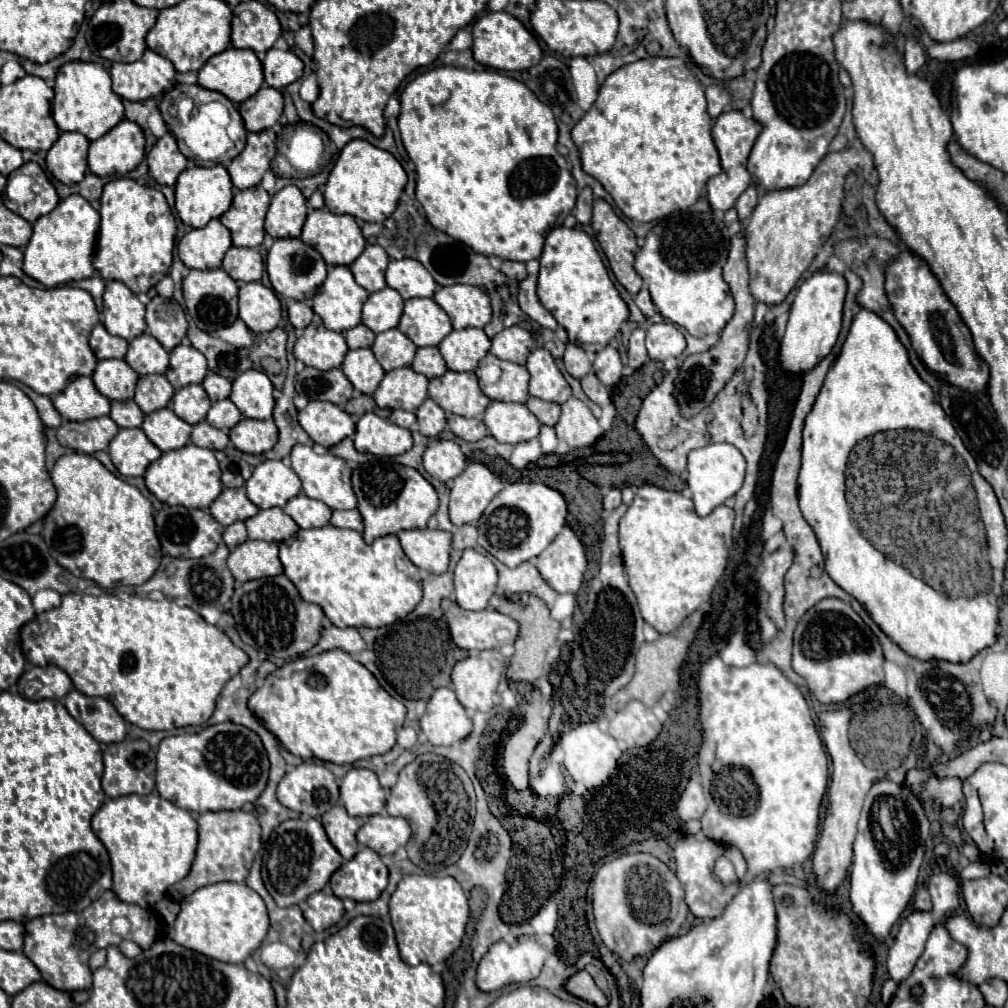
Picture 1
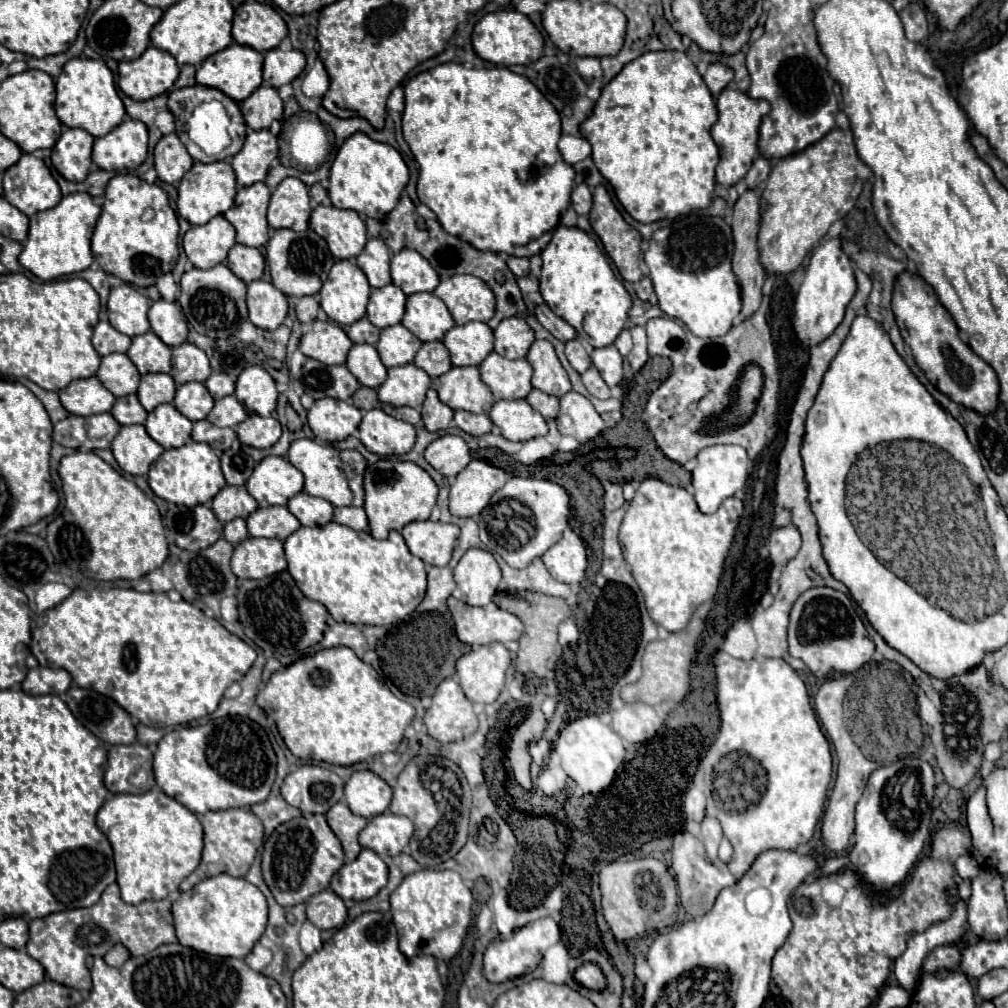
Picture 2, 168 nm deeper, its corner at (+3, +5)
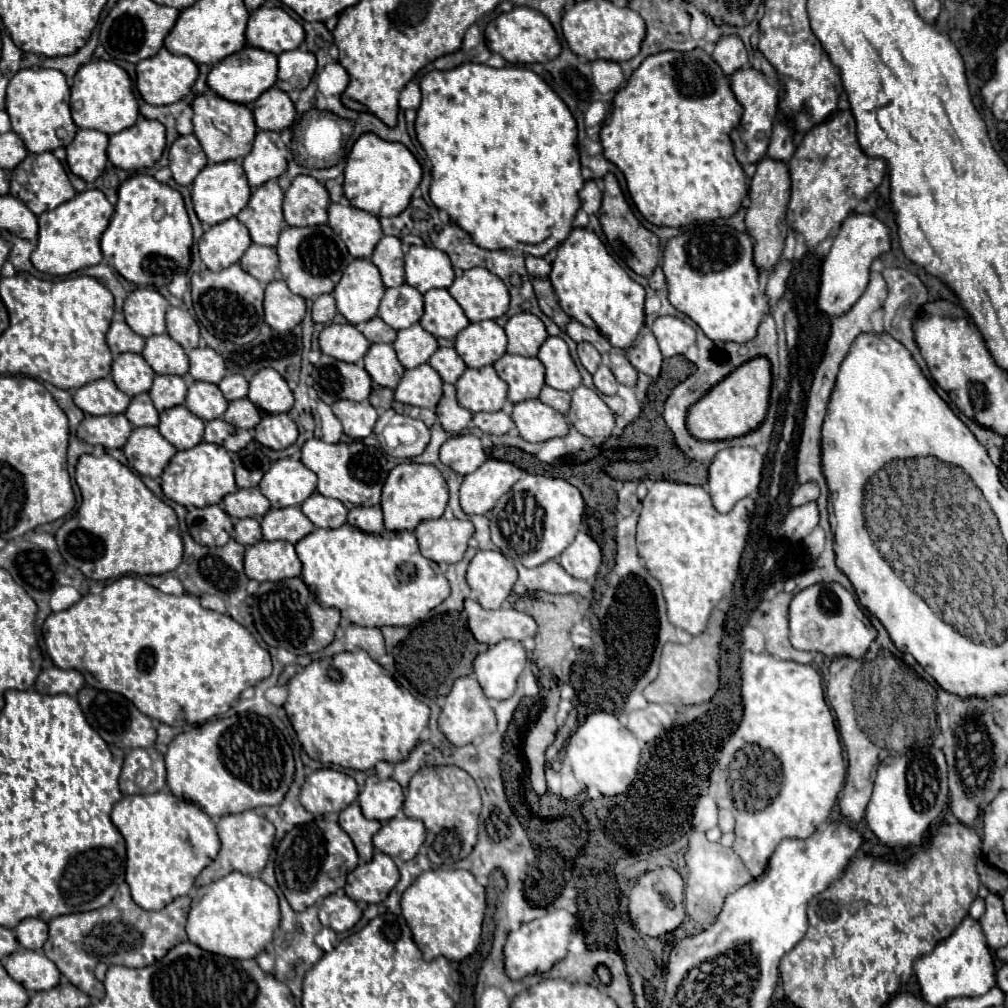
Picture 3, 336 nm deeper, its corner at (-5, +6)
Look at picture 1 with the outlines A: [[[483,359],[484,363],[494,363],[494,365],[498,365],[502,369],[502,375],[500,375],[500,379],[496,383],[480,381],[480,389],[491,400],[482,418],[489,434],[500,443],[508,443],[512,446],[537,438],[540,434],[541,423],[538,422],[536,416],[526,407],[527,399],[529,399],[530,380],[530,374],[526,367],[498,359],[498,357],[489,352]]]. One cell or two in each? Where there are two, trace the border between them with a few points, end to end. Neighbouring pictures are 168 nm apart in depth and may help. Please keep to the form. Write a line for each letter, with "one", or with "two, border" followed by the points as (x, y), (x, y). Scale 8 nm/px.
A: two, border (491, 401), (517, 401), (525, 404)

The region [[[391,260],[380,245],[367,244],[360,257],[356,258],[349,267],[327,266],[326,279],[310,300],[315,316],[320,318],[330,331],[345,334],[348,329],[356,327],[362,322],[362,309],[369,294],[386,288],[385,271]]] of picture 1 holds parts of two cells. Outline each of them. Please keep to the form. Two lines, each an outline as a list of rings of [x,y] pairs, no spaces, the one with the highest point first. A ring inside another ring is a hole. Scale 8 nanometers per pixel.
[[[367,244],[360,257],[349,265],[356,283],[368,294],[386,288],[385,271],[392,259],[377,244]]]
[[[327,266],[326,279],[311,298],[312,311],[330,331],[345,334],[348,329],[362,322],[362,309],[369,294],[356,283],[352,271],[346,266]]]

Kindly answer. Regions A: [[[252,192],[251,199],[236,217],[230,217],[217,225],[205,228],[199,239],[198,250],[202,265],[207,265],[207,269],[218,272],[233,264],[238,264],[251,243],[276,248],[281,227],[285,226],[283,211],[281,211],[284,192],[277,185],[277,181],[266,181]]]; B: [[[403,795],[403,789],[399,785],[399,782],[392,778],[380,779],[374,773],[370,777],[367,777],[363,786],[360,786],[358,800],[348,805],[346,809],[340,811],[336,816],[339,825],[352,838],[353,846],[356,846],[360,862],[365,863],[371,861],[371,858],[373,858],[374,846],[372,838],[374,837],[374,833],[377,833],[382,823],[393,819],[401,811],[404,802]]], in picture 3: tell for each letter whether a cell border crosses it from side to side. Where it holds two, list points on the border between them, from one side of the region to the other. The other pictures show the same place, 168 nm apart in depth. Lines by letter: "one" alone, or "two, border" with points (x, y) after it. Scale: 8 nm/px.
A: two, border (235, 218), (248, 231), (252, 242)
B: two, border (358, 800), (360, 810), (369, 818), (378, 820), (381, 823)

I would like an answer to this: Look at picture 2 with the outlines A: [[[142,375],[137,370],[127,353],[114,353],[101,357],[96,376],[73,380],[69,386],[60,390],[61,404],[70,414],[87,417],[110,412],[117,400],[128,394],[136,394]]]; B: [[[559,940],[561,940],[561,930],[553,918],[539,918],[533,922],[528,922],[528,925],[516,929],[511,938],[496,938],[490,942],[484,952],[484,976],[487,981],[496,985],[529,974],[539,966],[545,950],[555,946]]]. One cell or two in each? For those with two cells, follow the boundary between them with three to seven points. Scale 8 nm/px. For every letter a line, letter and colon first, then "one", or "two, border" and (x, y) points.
A: two, border (96, 376), (105, 387), (116, 398)
B: one

